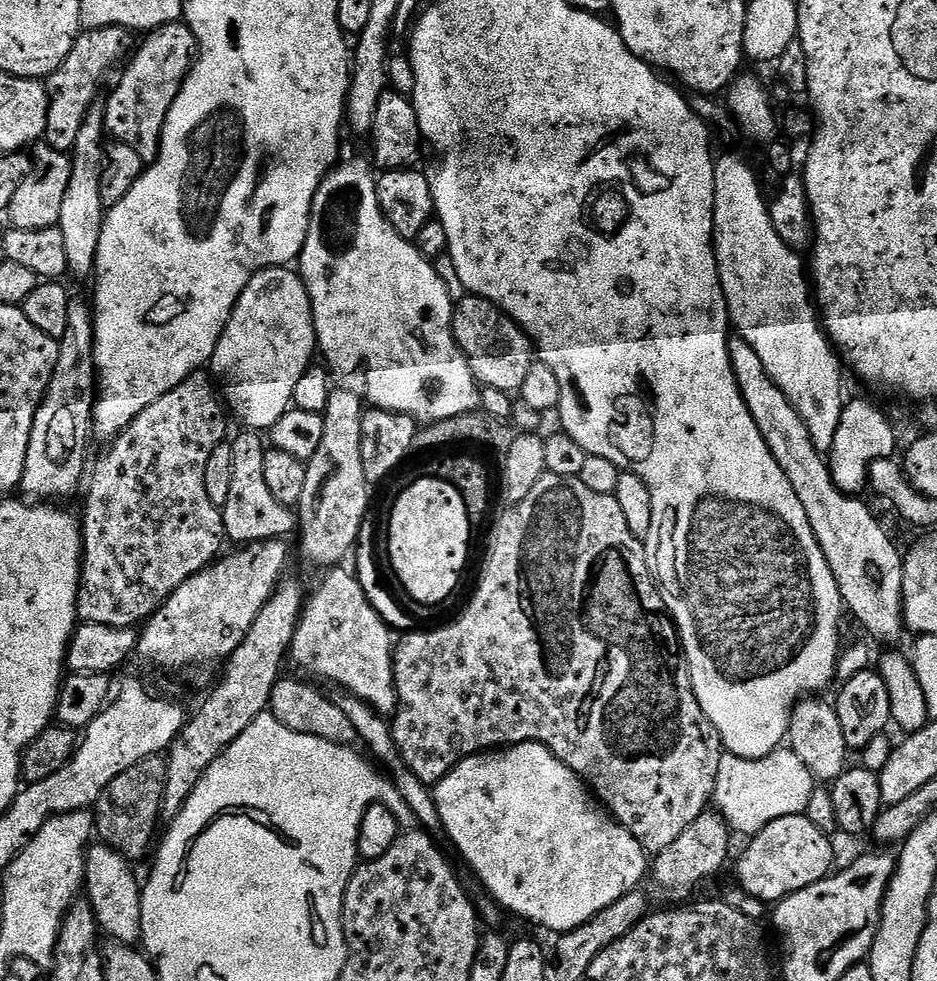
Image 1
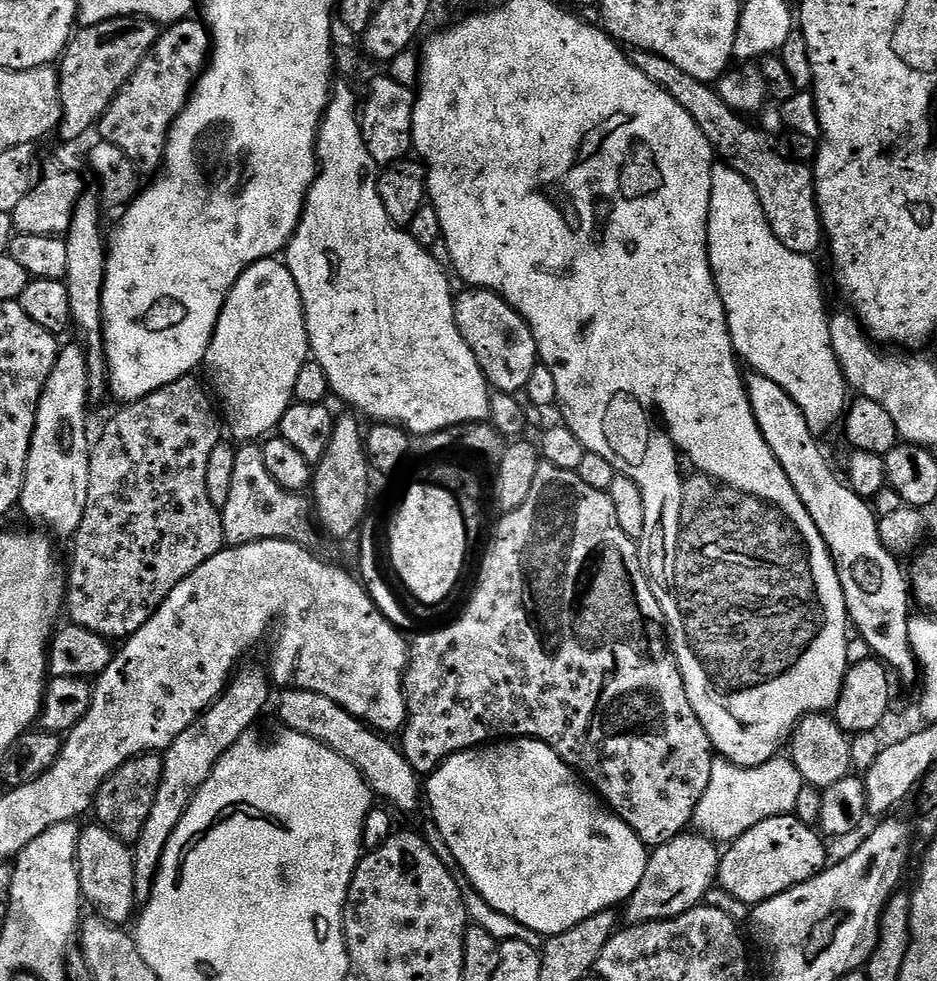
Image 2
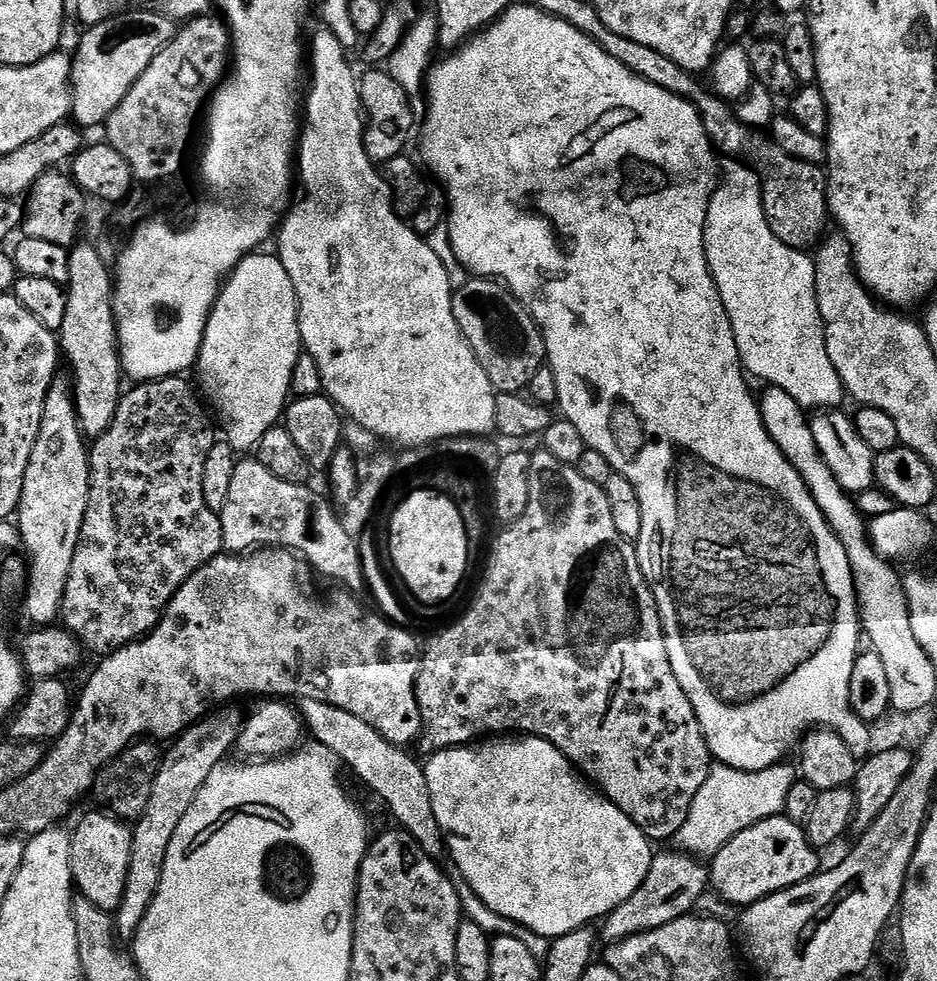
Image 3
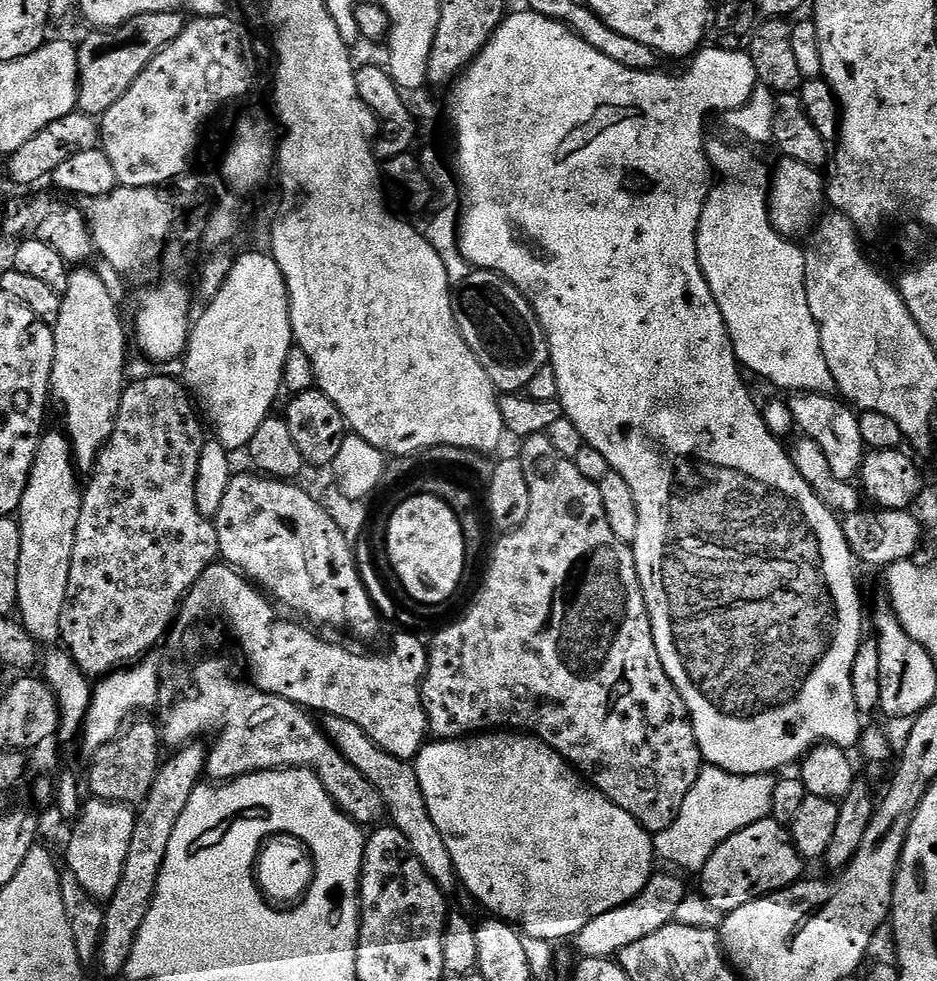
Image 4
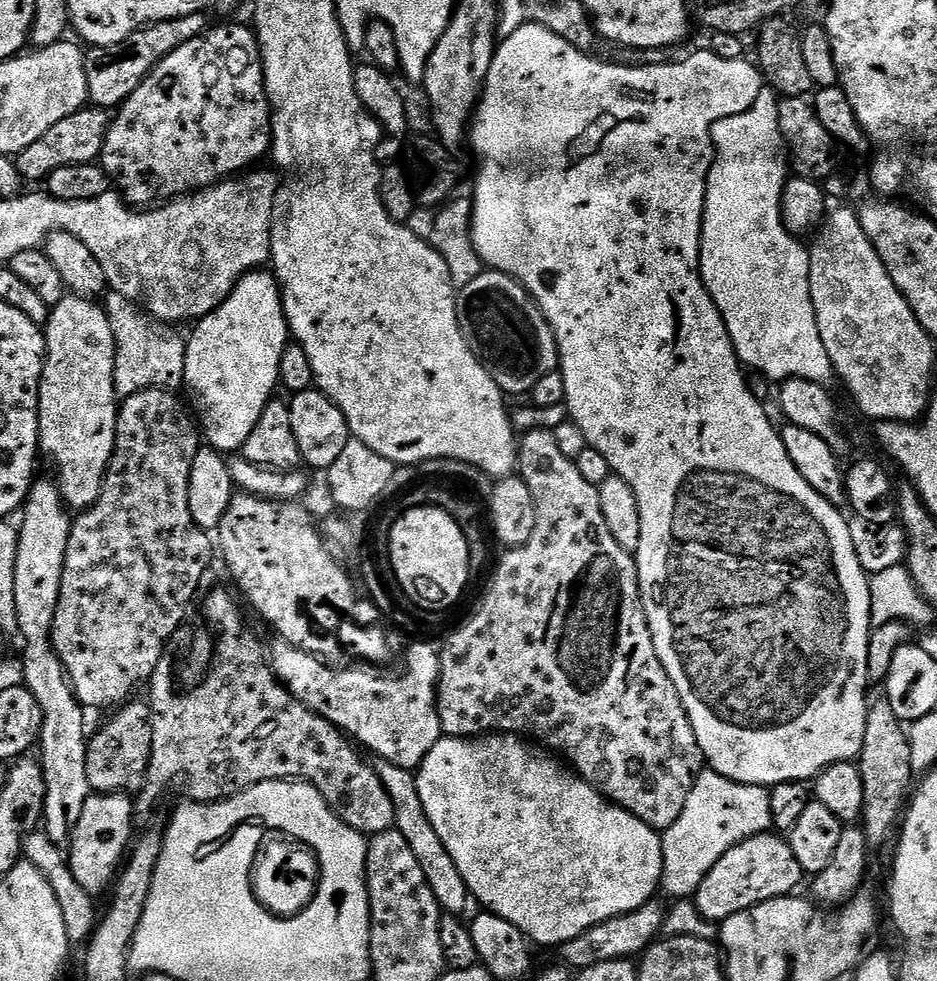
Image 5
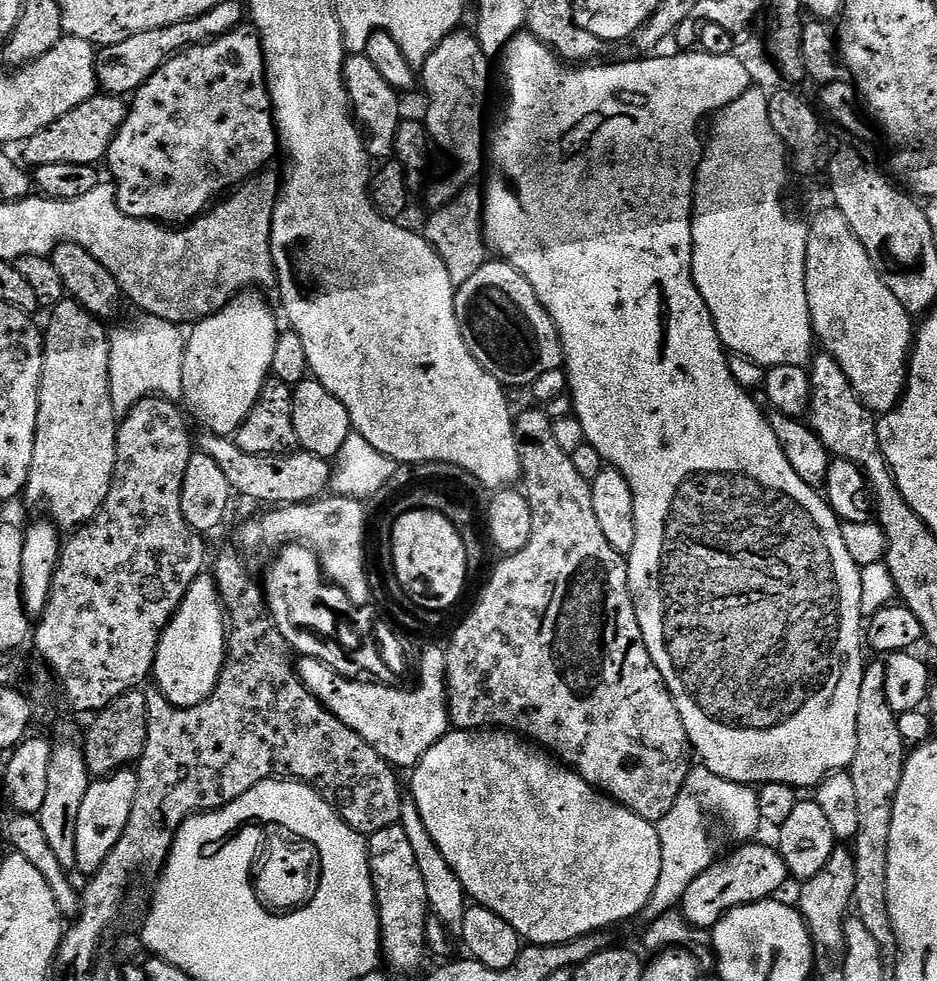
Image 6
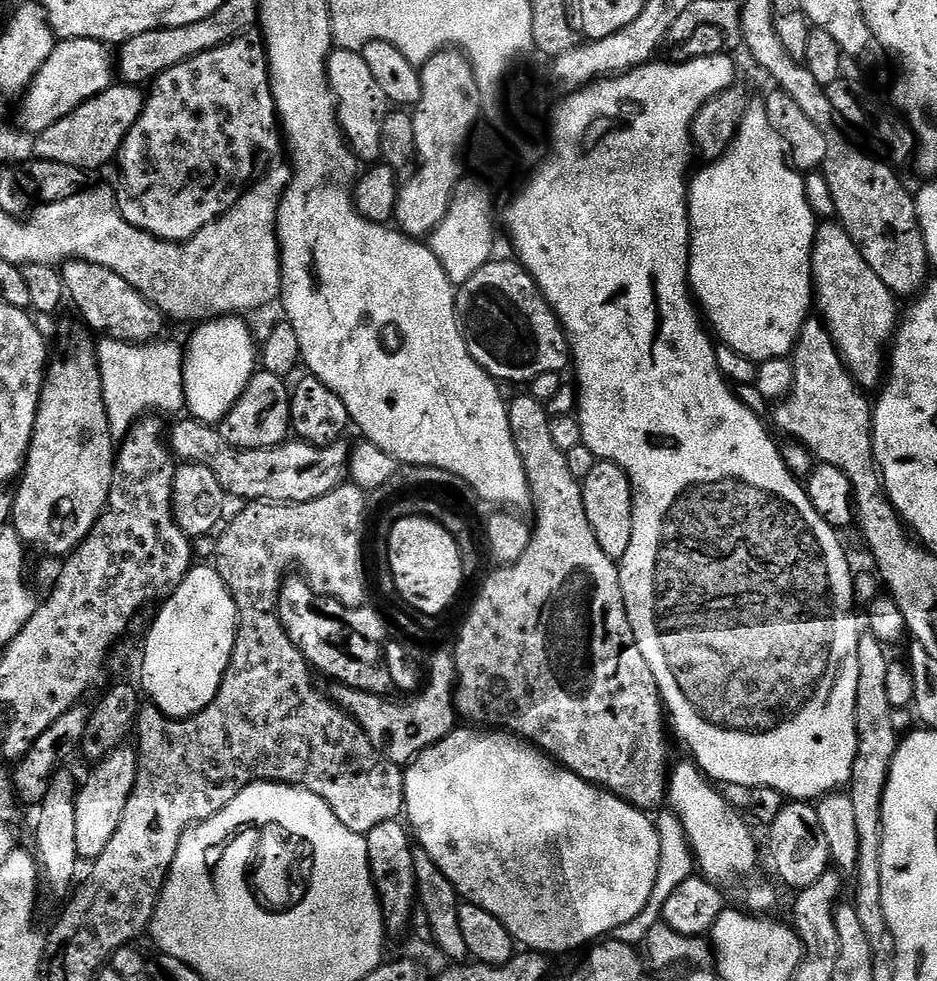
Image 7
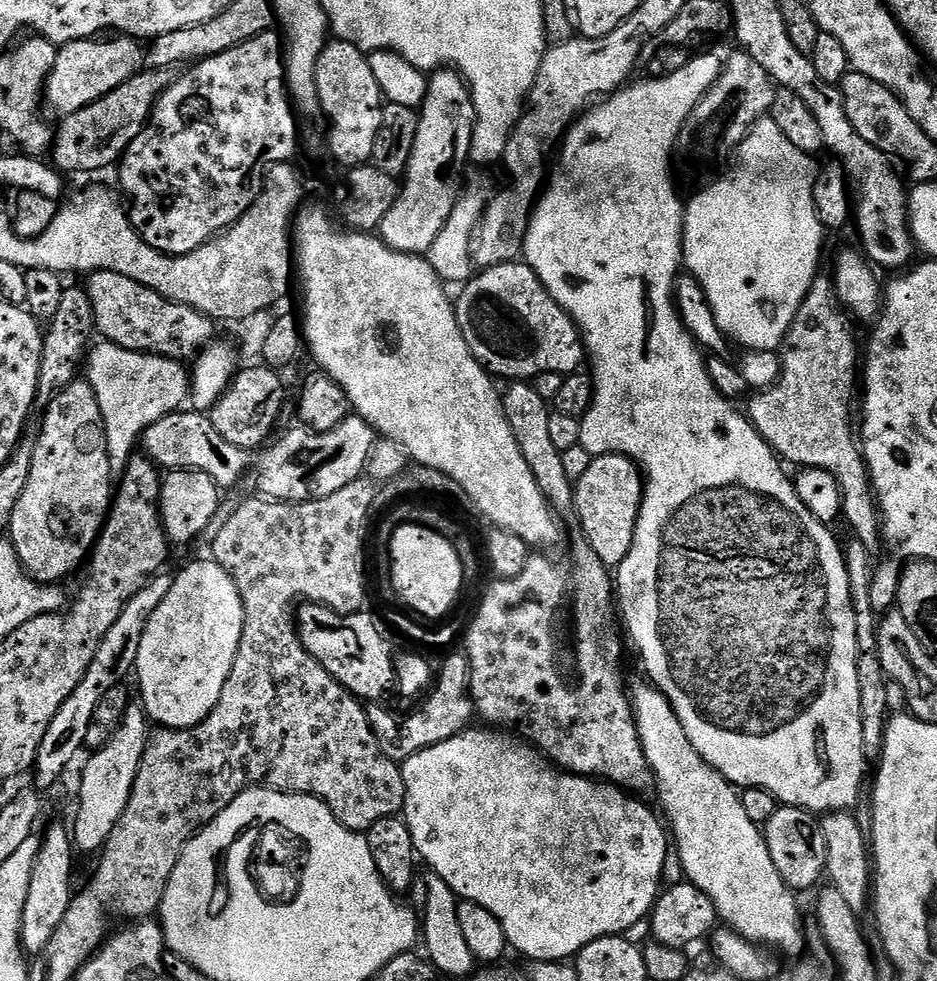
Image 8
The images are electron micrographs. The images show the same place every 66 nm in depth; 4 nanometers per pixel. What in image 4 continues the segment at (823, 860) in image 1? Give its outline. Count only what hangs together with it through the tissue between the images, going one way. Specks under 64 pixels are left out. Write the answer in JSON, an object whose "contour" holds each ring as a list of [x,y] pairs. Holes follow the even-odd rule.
{"contour":[[[771,818],[759,820],[726,838],[710,854],[698,873],[700,892],[710,907],[727,914],[738,910],[738,906],[746,906],[746,902],[789,888],[805,875],[804,867],[806,861],[792,841],[791,831]]]}

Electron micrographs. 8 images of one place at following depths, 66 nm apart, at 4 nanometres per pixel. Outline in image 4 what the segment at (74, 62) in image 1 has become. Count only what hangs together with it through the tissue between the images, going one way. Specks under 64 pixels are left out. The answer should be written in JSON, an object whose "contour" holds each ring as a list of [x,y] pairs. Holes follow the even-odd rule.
{"contour":[[[183,11],[151,12],[135,16],[133,20],[127,20],[121,28],[111,30],[92,30],[84,41],[79,41],[76,49],[78,58],[78,70],[80,71],[80,99],[79,111],[87,116],[99,118],[104,115],[122,94],[134,86],[134,78],[146,70],[146,66],[161,50],[178,34],[182,34],[186,23]]]}

